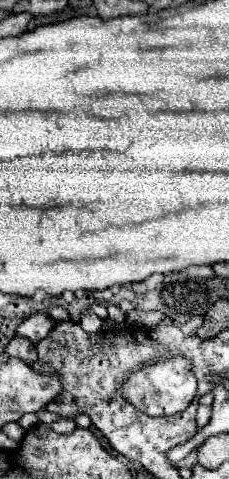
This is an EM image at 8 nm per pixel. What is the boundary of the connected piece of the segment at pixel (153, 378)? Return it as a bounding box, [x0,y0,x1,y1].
[121,355,197,417]

